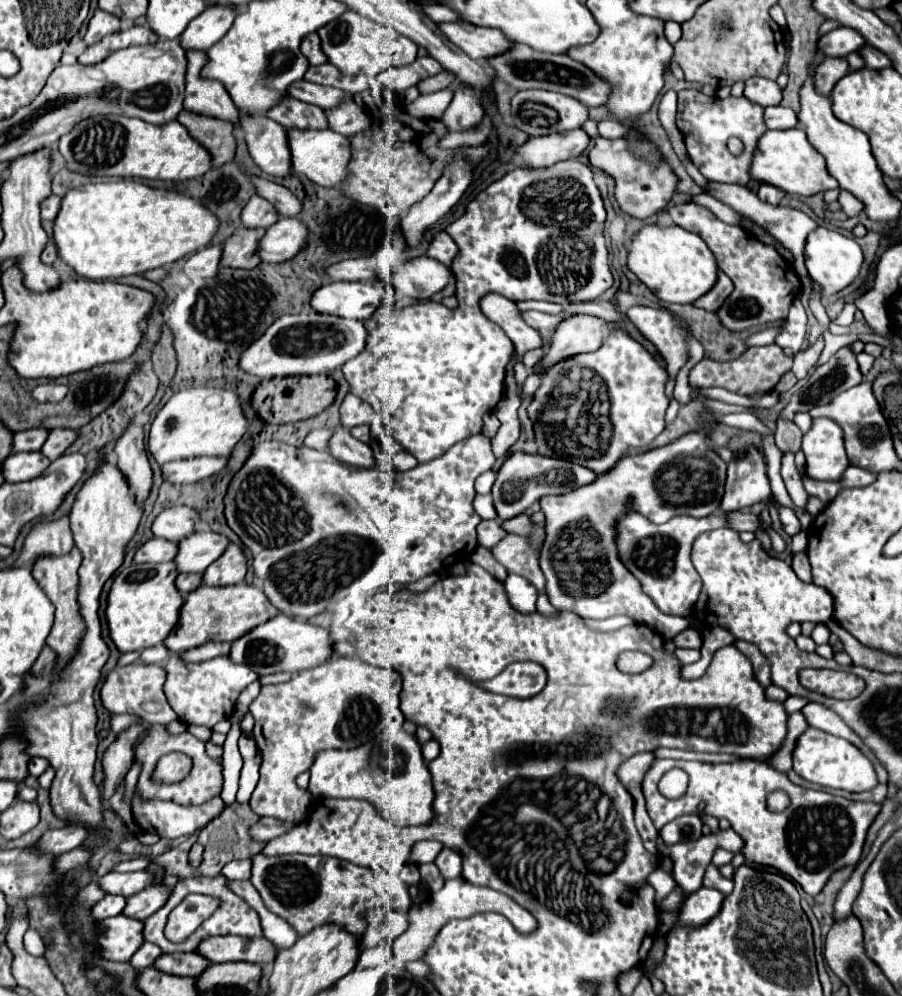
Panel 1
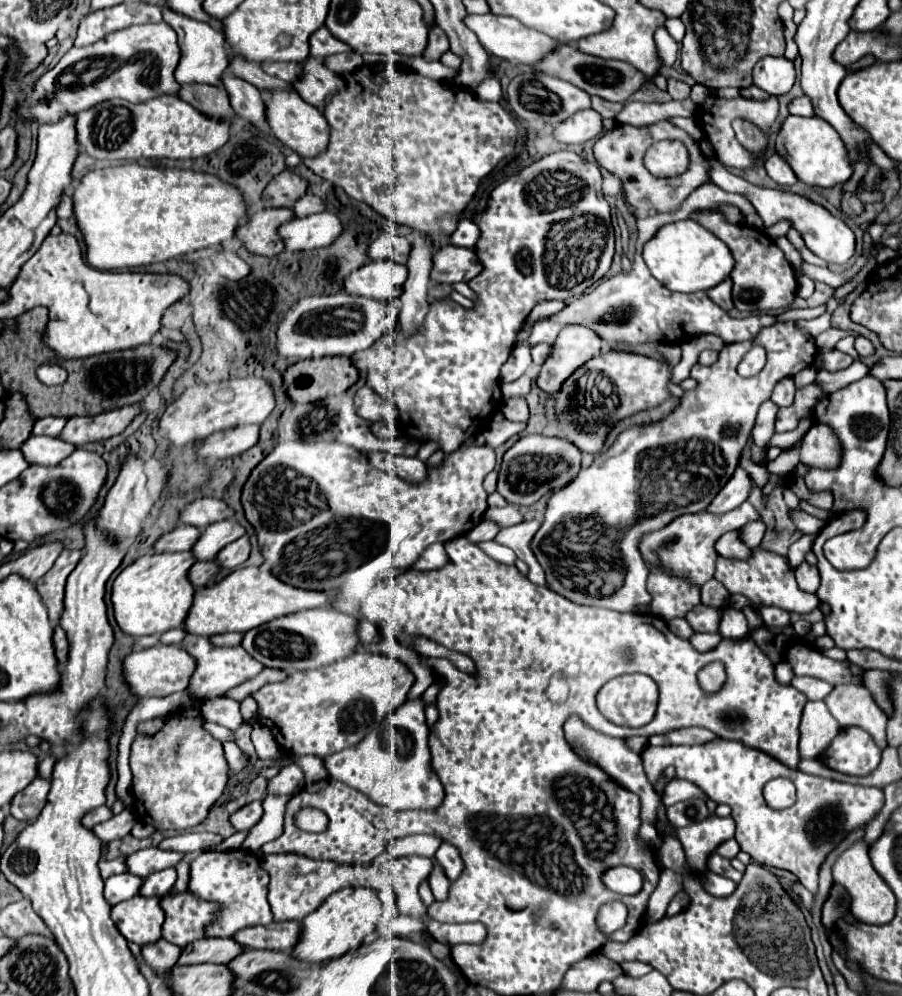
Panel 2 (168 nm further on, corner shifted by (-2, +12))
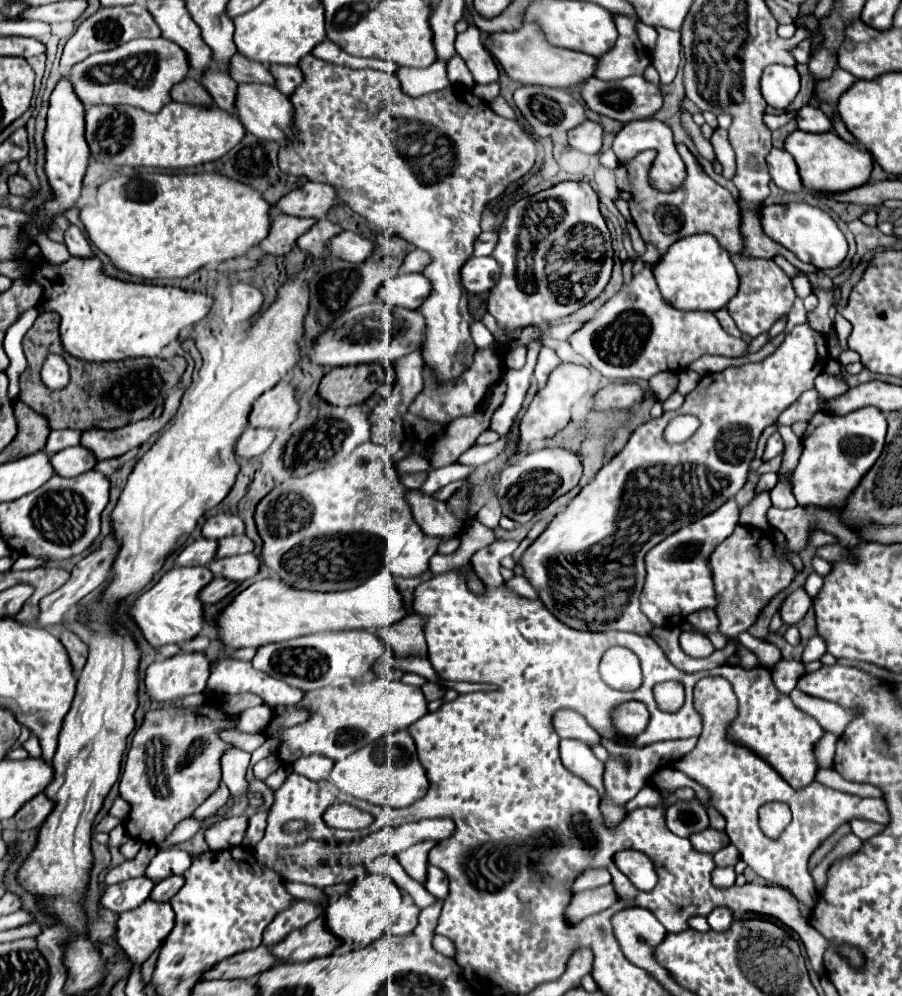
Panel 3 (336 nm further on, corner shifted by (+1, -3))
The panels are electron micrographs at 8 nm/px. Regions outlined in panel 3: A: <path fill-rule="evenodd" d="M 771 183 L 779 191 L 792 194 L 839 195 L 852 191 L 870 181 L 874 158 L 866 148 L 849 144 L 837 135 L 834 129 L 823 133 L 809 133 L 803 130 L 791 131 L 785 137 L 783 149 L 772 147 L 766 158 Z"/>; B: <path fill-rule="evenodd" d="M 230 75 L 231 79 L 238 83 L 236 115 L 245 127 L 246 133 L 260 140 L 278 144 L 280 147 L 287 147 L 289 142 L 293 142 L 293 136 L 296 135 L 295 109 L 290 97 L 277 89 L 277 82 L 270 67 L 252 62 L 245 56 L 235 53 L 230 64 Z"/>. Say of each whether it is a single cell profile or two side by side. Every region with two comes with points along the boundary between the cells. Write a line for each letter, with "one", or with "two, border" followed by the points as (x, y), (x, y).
A: two, border (783, 149), (794, 160), (804, 191)
B: two, border (238, 83), (265, 83), (275, 87)

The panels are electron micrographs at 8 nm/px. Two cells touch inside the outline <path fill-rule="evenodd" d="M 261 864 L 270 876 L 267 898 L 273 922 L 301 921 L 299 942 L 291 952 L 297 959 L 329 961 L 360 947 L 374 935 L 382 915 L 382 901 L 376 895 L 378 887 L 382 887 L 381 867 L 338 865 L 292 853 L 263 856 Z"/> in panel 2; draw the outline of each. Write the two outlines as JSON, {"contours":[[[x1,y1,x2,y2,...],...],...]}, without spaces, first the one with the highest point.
{"contours":[[[292,853,263,856,261,864,270,876,267,898,273,922,303,921,339,889,368,887,378,891,382,887,381,867,376,865,338,865,335,861,316,861]],[[368,887,339,889,332,893,317,911,313,911,301,921,302,932,291,955,301,961,318,963,345,955,374,935,380,915,382,915,382,901,376,895,376,890]]]}

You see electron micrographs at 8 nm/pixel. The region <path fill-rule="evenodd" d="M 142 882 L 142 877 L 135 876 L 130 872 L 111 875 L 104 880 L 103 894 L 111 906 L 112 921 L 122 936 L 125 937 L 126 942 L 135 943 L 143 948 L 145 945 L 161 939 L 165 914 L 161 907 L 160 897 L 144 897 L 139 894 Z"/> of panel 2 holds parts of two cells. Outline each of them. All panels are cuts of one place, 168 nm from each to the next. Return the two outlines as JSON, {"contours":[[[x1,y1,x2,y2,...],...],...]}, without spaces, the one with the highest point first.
{"contours":[[[130,872,111,875,104,880,104,897,110,906,127,901,127,899,139,895,142,882,142,877,135,876]],[[136,895,111,906,111,918,126,942,145,947,161,939,165,921,160,897]]]}

